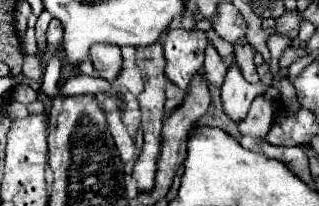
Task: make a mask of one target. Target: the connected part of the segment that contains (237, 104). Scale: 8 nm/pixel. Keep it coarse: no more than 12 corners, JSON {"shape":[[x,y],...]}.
{"shape":[[229,65],[221,87],[225,113],[233,121],[247,115],[265,85],[245,81],[241,67]]}

